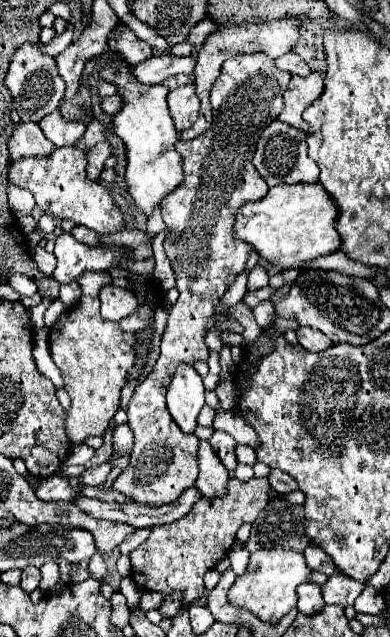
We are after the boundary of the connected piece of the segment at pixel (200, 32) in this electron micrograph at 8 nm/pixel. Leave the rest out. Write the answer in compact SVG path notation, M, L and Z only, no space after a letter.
M206 17L206 19L202 19L202 21L188 33L188 37L186 37L184 41L192 43L192 45L198 49L212 31L216 31L216 25L214 25L214 21L212 21L210 17Z

